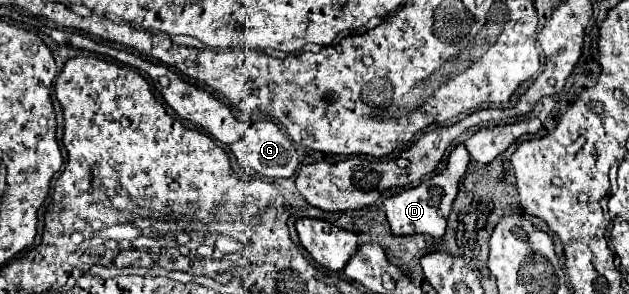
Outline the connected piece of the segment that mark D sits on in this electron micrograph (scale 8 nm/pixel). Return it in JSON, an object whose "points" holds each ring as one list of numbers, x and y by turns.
{"points":[[457,145,453,153,449,155,447,169,439,175,433,175,431,179,425,179,421,185,401,191,399,195,393,195,385,199,385,215,391,225,393,235,411,235,411,233,423,233,431,235,433,239,441,241,447,229,447,217,451,213,451,205,459,191,459,179,463,177,465,169,469,165,469,153,463,149,463,145]]}

